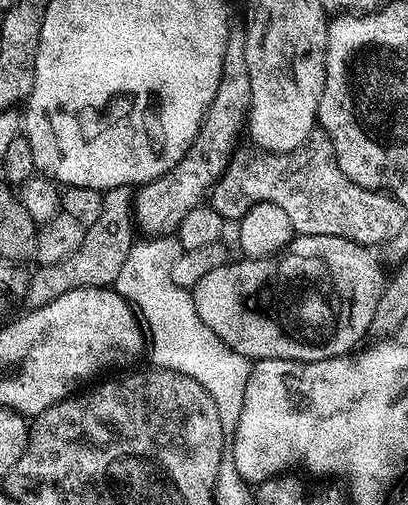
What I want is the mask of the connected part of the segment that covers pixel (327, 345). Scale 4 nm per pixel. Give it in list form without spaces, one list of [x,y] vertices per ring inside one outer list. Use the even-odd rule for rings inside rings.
[[[298,235],[291,239],[290,244],[282,251],[276,252],[268,259],[239,258],[239,263],[227,261],[220,269],[212,269],[201,281],[196,281],[192,289],[196,313],[224,345],[228,345],[236,353],[240,353],[245,359],[257,361],[259,359],[287,359],[288,361],[300,361],[311,363],[312,361],[324,361],[337,355],[351,354],[363,342],[372,325],[372,317],[376,313],[376,301],[380,301],[380,293],[384,286],[384,274],[382,275],[379,265],[374,261],[375,252],[360,243],[353,243],[344,237],[324,237],[323,235]]]

